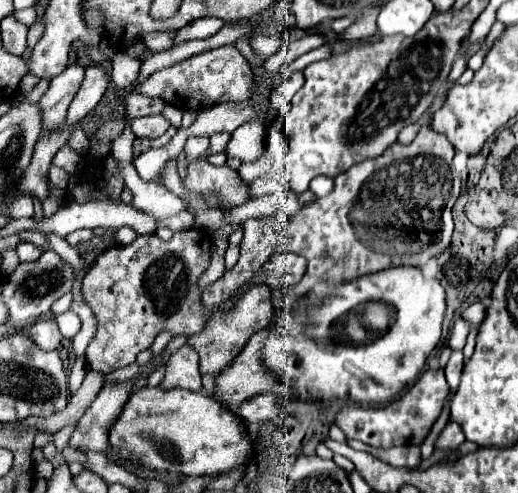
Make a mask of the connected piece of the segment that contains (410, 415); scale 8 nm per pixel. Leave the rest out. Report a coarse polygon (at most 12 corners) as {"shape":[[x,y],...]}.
{"shape":[[426,370],[380,408],[344,406],[334,424],[374,448],[422,446],[448,396]]}

